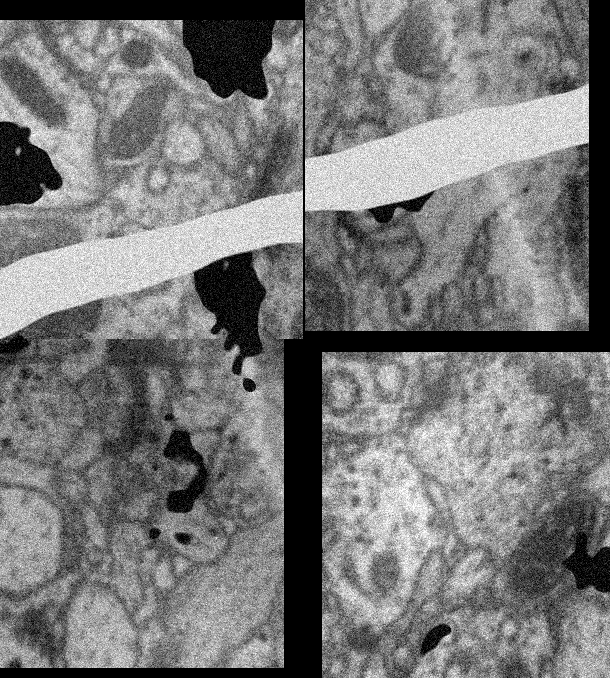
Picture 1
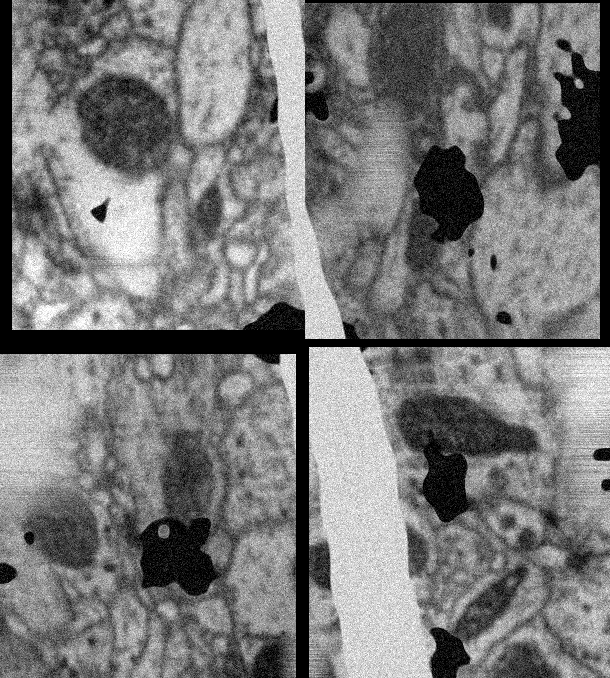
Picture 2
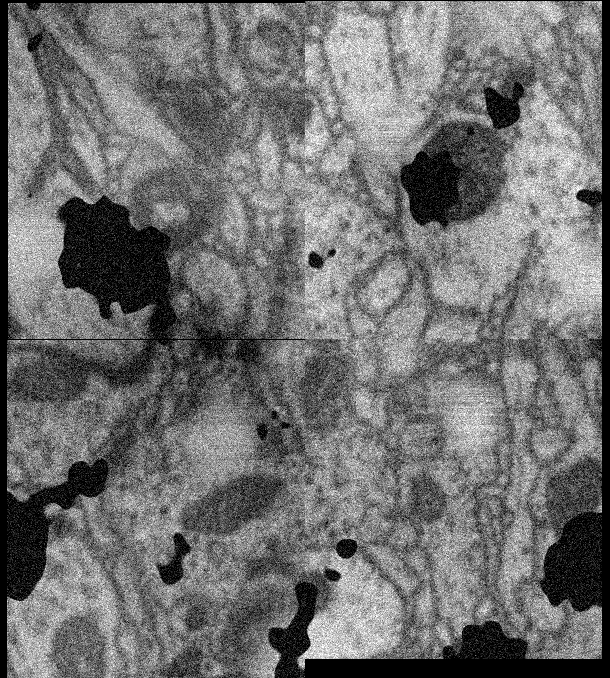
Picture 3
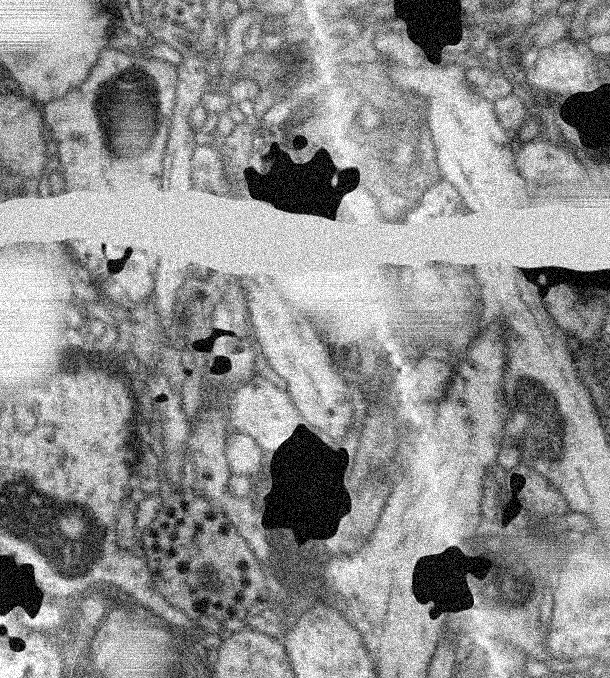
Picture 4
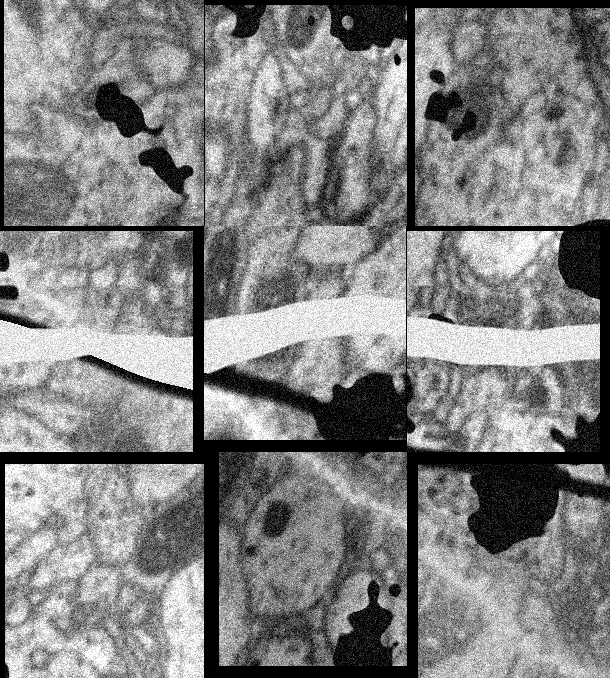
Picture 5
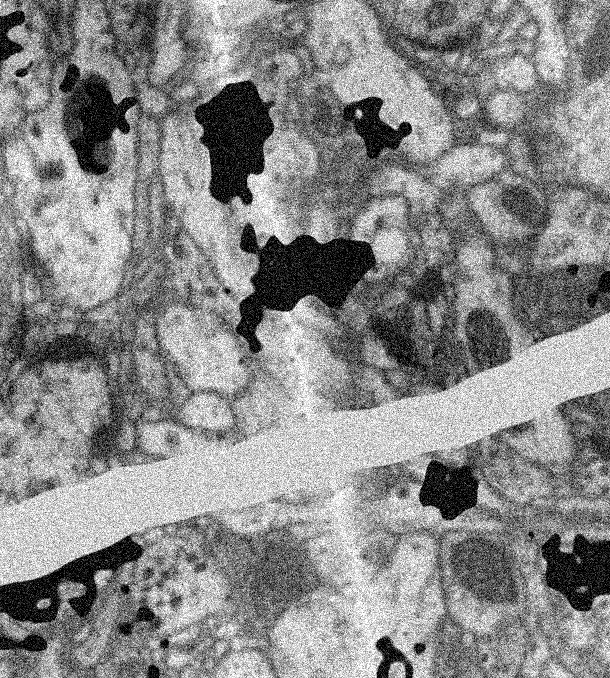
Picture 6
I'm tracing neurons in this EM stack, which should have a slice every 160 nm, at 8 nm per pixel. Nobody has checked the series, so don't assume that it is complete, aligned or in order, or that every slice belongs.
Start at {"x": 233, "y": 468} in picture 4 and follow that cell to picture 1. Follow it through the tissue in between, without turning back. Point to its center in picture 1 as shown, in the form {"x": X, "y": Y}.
{"x": 75, "y": 367}

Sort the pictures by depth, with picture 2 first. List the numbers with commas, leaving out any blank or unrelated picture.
2, 3, 1, 5, 6, 4

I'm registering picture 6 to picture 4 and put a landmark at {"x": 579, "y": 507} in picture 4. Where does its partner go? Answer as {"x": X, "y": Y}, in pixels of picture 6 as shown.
{"x": 568, "y": 517}

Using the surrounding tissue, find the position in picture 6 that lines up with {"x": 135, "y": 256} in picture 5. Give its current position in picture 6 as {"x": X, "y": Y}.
{"x": 431, "y": 342}

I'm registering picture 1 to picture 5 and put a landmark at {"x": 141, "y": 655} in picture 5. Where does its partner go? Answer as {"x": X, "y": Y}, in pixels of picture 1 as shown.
{"x": 531, "y": 677}

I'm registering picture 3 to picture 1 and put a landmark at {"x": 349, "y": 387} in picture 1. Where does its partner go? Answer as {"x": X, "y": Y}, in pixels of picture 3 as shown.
{"x": 28, "y": 455}

